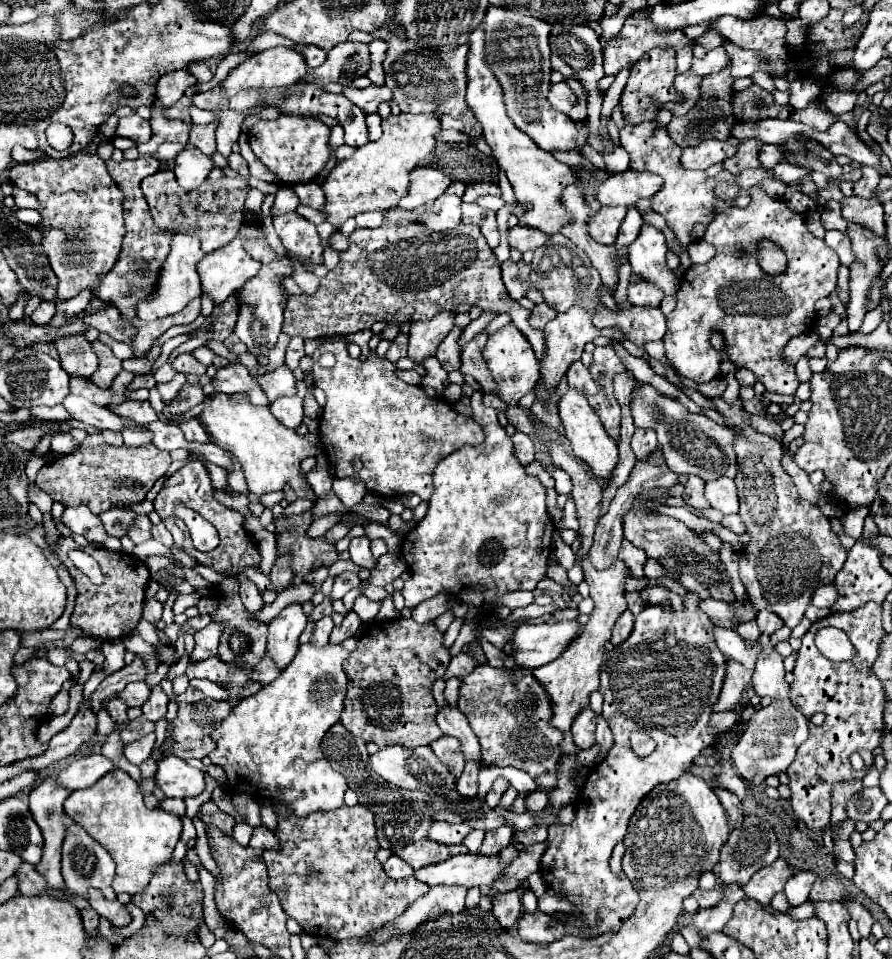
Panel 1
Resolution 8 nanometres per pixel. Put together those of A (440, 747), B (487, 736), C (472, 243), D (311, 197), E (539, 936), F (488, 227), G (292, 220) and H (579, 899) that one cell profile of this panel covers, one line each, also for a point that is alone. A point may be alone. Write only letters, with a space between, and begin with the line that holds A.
A
B
C
D
E H
F
G

